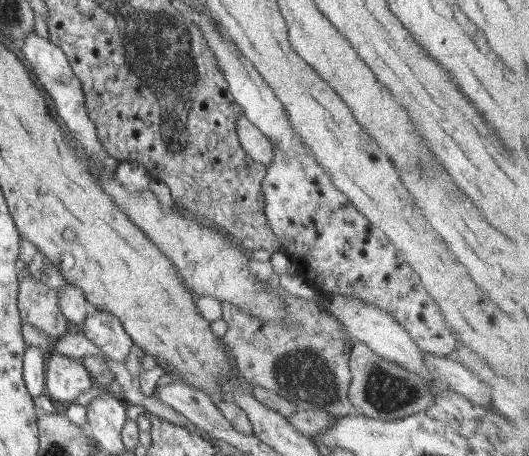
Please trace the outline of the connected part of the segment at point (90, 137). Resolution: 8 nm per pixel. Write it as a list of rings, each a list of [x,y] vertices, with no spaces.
[[[36,33],[31,34],[25,41],[24,46],[21,48],[26,61],[30,63],[32,67],[32,73],[36,75],[38,83],[42,85],[42,89],[46,91],[46,95],[54,101],[54,107],[56,113],[60,116],[60,119],[64,119],[64,123],[68,126],[68,129],[78,136],[80,144],[86,148],[88,154],[96,156],[100,160],[100,164],[106,168],[106,170],[118,169],[120,161],[112,158],[112,155],[102,147],[100,139],[98,139],[98,133],[96,133],[96,127],[92,123],[92,119],[88,118],[87,110],[85,109],[85,99],[83,97],[83,89],[81,87],[80,79],[73,72],[67,55],[64,51],[52,44],[49,39],[43,39]]]

